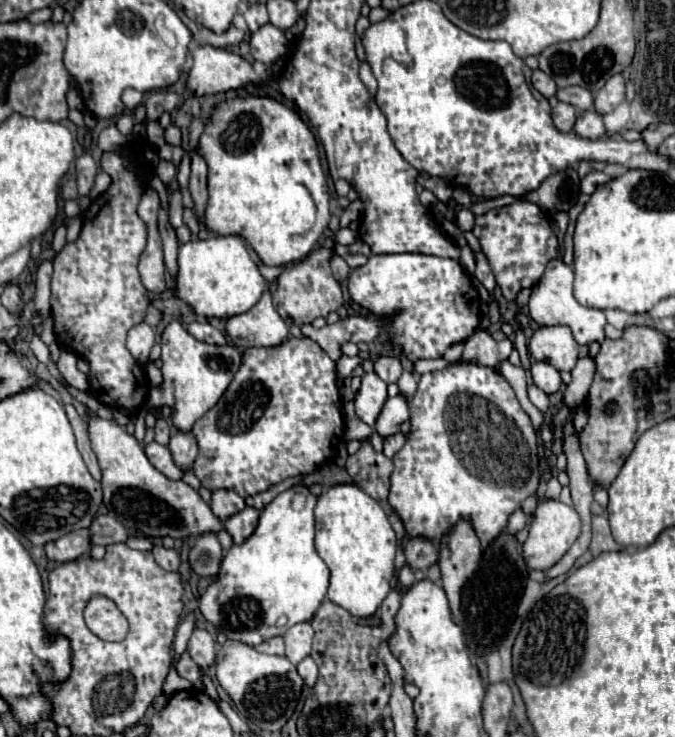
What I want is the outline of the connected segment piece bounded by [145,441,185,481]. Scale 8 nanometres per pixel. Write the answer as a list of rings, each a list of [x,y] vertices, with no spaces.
[[[153,441],[153,443],[149,443],[149,445],[145,447],[145,455],[153,461],[153,467],[159,469],[165,477],[169,477],[169,479],[173,479],[173,481],[183,479],[185,471],[175,465],[173,455],[171,455],[171,451],[169,451],[167,445],[159,445],[159,443]]]

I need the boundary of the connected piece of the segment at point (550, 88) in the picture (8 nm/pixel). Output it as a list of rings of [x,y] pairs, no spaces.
[[[535,69],[533,71],[533,87],[543,95],[543,97],[553,97],[555,91],[557,91],[557,85],[555,81],[551,81],[551,77],[547,77],[541,69]]]

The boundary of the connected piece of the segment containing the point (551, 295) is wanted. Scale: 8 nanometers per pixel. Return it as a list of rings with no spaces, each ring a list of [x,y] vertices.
[[[553,259],[543,277],[539,279],[539,283],[533,287],[533,293],[529,297],[529,315],[537,325],[569,325],[573,331],[575,341],[579,341],[579,345],[587,345],[593,341],[603,341],[603,327],[605,327],[605,311],[601,309],[591,309],[591,307],[583,307],[581,303],[577,303],[575,295],[573,295],[573,267],[563,263],[561,259]]]

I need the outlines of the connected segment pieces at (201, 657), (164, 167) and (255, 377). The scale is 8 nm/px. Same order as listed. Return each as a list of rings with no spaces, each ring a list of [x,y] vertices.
[[[193,629],[193,635],[189,639],[189,655],[191,659],[201,667],[207,669],[211,665],[217,665],[217,645],[215,639],[205,629]]]
[[[159,161],[159,163],[157,163],[157,175],[159,175],[159,179],[163,181],[163,185],[169,185],[169,183],[175,179],[177,169],[175,169],[175,165],[169,163],[169,161]]]
[[[291,337],[291,341],[275,349],[247,349],[243,353],[243,365],[227,387],[227,393],[223,393],[219,403],[193,425],[191,433],[199,445],[193,473],[201,485],[209,491],[231,489],[241,497],[249,497],[267,491],[287,477],[311,473],[331,459],[337,449],[335,443],[339,433],[343,431],[341,399],[335,381],[335,363],[309,337]]]

